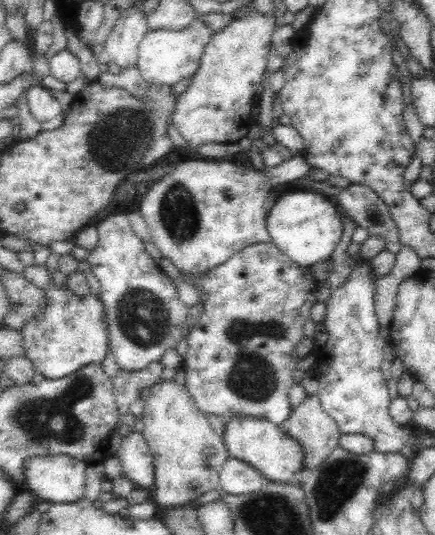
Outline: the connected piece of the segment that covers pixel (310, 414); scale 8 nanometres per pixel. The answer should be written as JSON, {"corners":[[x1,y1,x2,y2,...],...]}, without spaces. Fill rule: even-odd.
{"corners":[[318,394,308,395,305,401,292,409,289,420,288,434,296,439,303,448,304,469,313,469,338,446,341,430,337,423,323,410]]}

